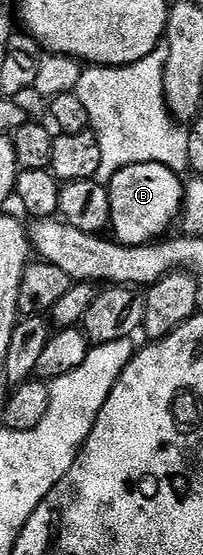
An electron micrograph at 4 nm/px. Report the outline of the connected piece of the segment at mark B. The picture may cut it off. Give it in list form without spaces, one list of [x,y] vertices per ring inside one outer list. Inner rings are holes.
[[[127,165],[111,177],[107,186],[111,205],[109,227],[116,242],[128,247],[152,243],[160,240],[173,222],[176,224],[180,220],[181,208],[185,206],[185,183],[182,176],[167,165]]]

